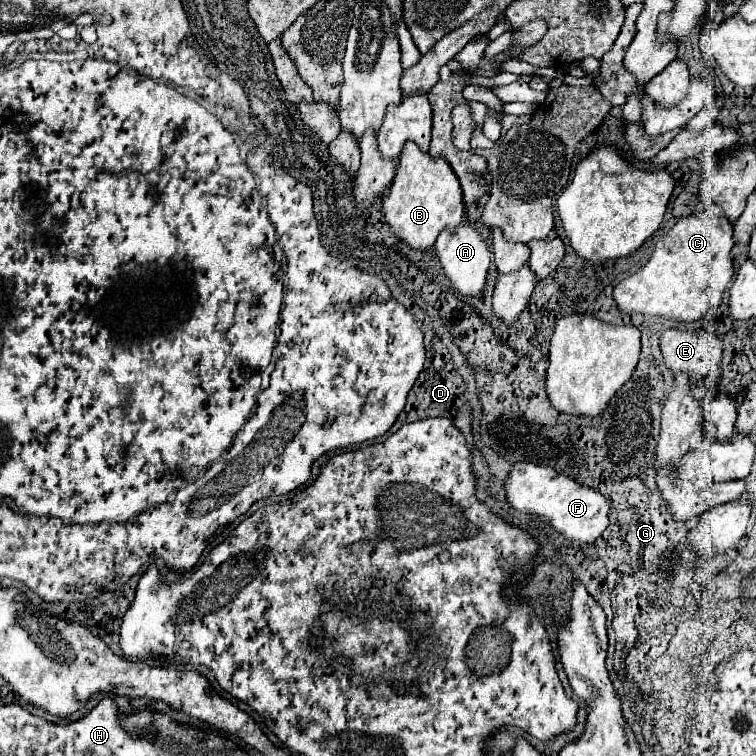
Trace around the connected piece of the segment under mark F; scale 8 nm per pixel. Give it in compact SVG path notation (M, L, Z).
M526 462L516 464L506 480L506 498L516 510L544 518L546 524L550 524L570 540L594 542L610 526L610 498L594 492L584 484L578 484L576 480L548 466Z

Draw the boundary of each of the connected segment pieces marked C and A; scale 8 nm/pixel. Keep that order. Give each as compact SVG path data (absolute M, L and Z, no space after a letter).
M700 212L698 216L684 216L680 218L672 230L656 242L654 254L650 260L634 274L624 278L614 288L614 300L622 312L640 312L650 316L664 316L664 318L676 318L694 322L702 318L712 306L718 306L722 300L722 294L734 276L734 262L732 262L732 248L734 248L734 224L724 214L712 214L712 212Z
M464 218L454 228L454 232L442 230L442 234L438 236L434 248L436 248L436 254L442 262L442 268L444 268L446 276L454 284L454 288L464 296L480 296L480 292L484 288L484 282L486 282L488 266L490 266L490 250L488 250L486 240L480 236L476 224L470 222L468 218Z

